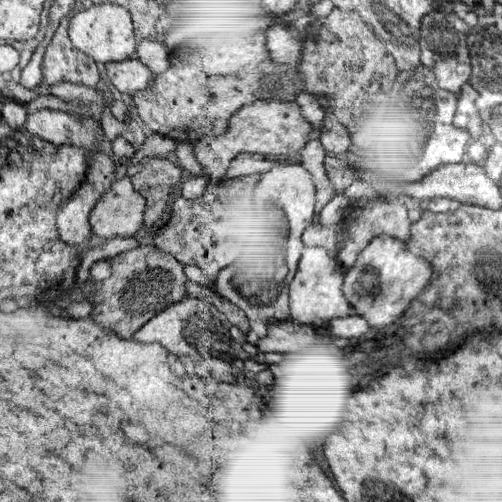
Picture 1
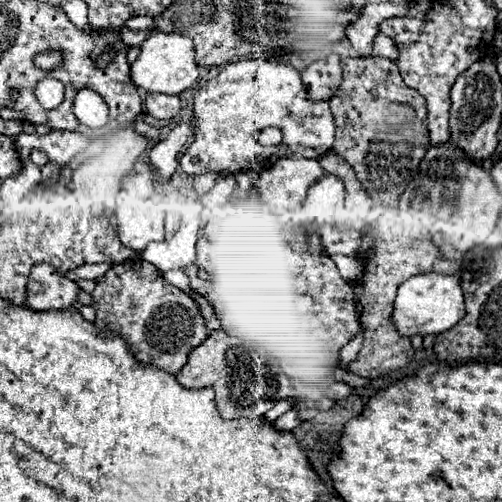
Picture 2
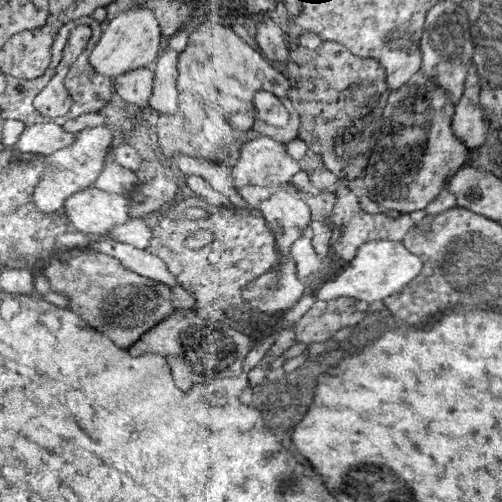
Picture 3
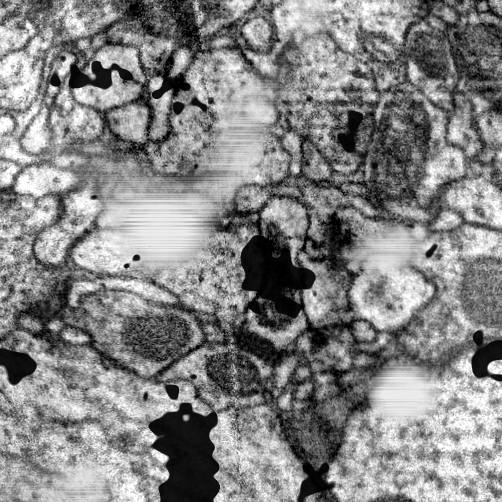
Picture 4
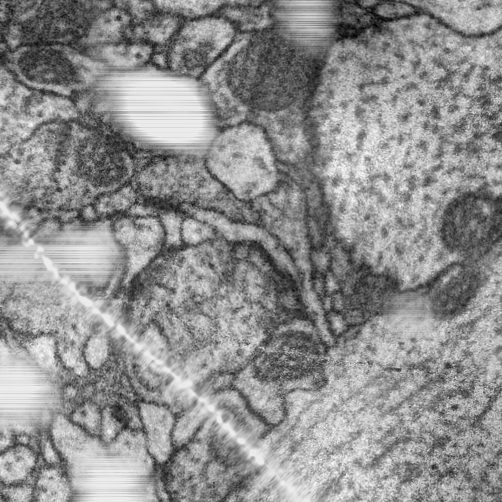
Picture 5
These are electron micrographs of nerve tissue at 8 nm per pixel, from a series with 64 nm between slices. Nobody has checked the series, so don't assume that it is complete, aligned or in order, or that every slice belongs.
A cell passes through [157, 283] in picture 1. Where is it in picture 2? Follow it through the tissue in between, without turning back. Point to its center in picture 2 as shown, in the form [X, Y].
[162, 324]

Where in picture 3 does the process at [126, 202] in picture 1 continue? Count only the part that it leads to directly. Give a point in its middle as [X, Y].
[92, 210]

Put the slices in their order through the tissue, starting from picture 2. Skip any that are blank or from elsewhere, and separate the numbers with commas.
2, 5, 3, 4, 1

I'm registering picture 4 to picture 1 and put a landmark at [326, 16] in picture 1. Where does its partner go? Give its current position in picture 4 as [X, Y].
[296, 43]

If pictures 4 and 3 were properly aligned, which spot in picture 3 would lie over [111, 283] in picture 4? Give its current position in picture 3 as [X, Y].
[106, 246]

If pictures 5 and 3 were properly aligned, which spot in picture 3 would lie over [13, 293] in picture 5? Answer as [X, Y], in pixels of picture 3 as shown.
[201, 50]

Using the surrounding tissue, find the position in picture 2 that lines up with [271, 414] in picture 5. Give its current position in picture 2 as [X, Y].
[191, 372]

